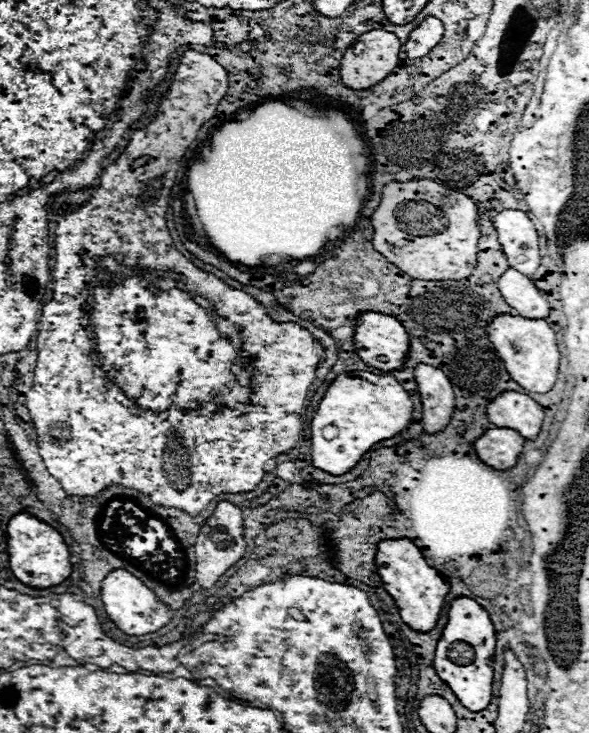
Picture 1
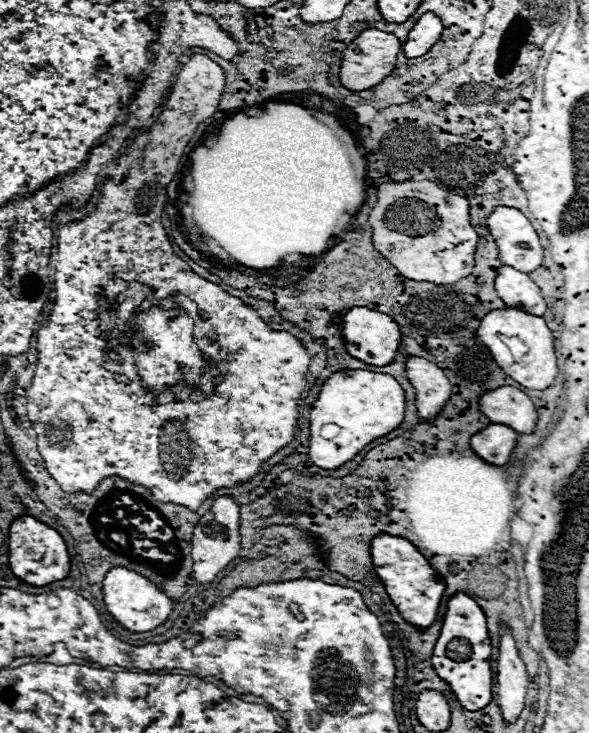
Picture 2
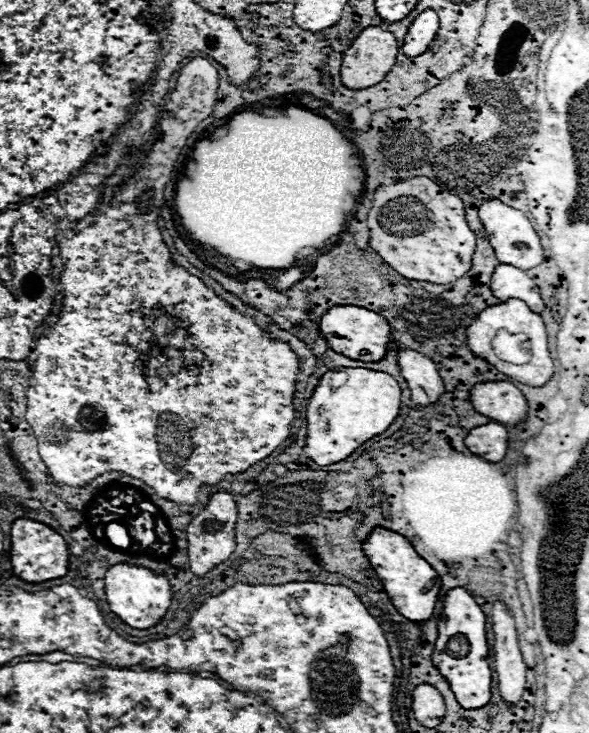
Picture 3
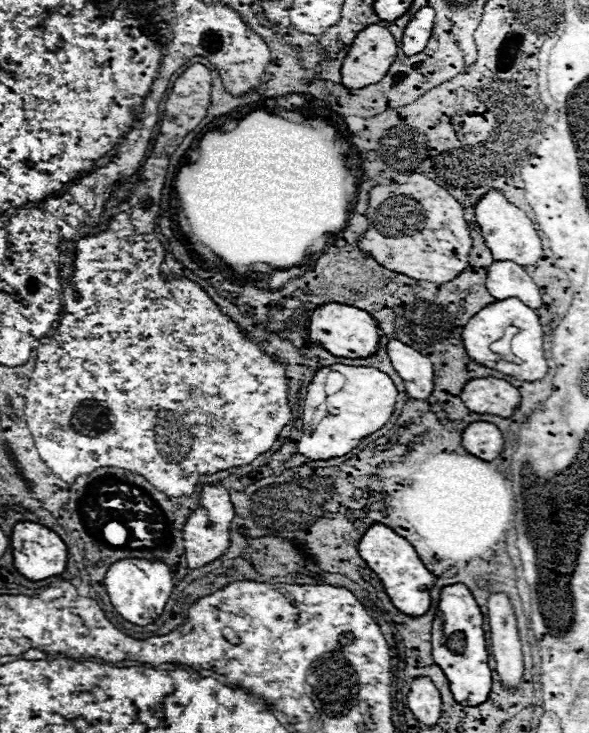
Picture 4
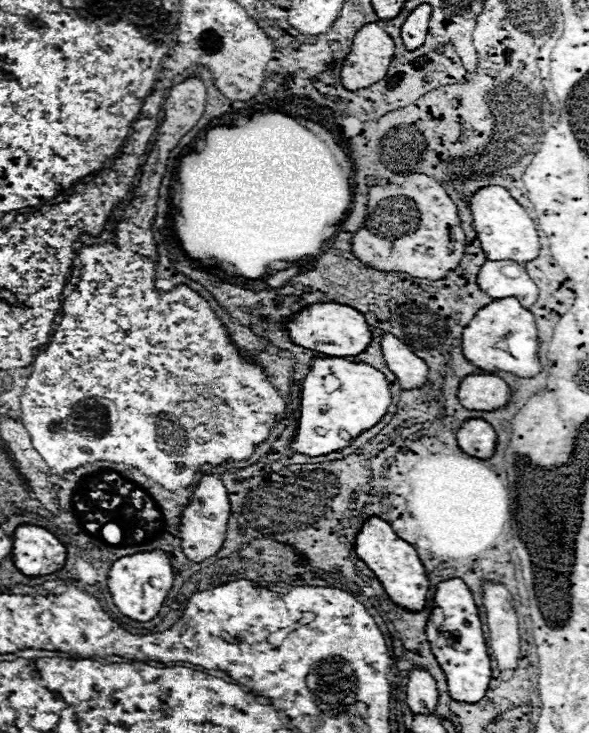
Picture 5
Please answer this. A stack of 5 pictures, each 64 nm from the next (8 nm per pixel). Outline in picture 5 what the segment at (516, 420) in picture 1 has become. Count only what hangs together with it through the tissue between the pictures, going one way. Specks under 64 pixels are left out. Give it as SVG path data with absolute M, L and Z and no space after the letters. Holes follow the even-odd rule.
M468 374L458 386L458 400L468 410L496 410L508 398L510 390L496 374Z

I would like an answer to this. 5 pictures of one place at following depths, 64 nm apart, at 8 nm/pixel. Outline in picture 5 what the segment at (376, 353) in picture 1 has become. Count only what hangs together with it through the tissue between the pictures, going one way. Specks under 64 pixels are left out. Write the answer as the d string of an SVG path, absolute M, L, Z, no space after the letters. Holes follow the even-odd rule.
M332 302L312 304L304 308L302 312L294 314L284 322L284 330L290 334L294 344L328 356L356 356L368 348L372 338L370 326L366 324L364 316L358 310Z

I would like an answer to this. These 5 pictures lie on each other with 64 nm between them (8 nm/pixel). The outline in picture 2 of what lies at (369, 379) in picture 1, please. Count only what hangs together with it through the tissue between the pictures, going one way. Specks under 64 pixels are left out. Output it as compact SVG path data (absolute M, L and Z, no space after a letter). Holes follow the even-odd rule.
M342 370L334 372L324 384L310 408L310 440L308 456L312 464L328 470L338 468L352 460L366 444L386 436L404 418L404 390L390 374L378 374L370 370ZM324 424L336 424L338 434L334 438L324 438Z

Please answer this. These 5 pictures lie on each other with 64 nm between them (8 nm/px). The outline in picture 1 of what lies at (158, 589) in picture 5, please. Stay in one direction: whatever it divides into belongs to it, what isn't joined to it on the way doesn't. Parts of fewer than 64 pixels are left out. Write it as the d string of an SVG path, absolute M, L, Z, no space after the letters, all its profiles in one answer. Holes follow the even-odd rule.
M124 568L112 570L104 580L102 580L102 602L104 608L110 616L110 620L126 634L130 636L140 636L140 634L150 634L156 632L158 628L166 626L170 618L174 616L172 610L134 574L130 574Z

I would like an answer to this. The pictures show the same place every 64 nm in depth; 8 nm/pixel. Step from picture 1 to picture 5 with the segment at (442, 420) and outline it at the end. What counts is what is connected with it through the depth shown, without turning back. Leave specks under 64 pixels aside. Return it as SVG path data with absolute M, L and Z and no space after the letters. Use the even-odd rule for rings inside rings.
M384 332L380 338L380 350L388 370L396 376L402 388L418 388L424 384L428 366L406 344L402 344L390 332Z

